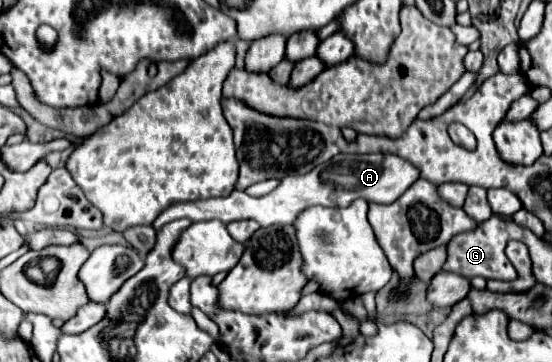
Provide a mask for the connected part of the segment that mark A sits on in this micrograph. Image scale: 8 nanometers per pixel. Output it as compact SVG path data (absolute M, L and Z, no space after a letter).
M339 154L331 158L331 162L325 162L323 166L315 166L315 170L303 174L303 176L285 176L281 178L279 186L269 192L267 196L253 198L241 190L235 190L227 198L211 198L211 200L195 200L195 202L181 202L175 206L169 206L155 222L153 228L159 230L167 222L177 218L189 218L191 222L199 220L221 220L223 224L235 222L235 220L257 220L263 228L273 224L293 224L297 214L309 206L349 206L355 198L363 198L367 202L379 202L379 204L391 204L395 202L415 180L419 178L419 170L395 156L395 154Z

